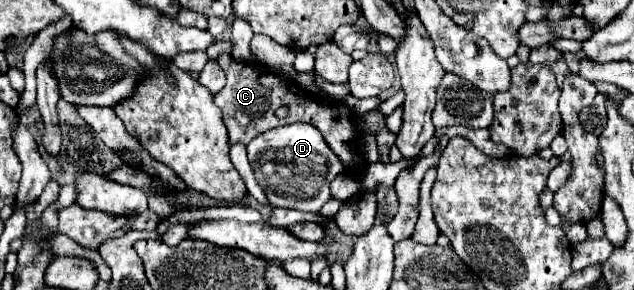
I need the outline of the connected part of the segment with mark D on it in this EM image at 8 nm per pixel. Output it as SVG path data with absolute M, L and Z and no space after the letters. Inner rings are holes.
M287 124L267 130L247 144L247 156L253 166L255 178L273 206L295 208L301 212L317 212L331 196L329 184L337 174L345 172L343 162L329 150L323 134L311 124ZM269 162L275 166L275 176L269 182Z

